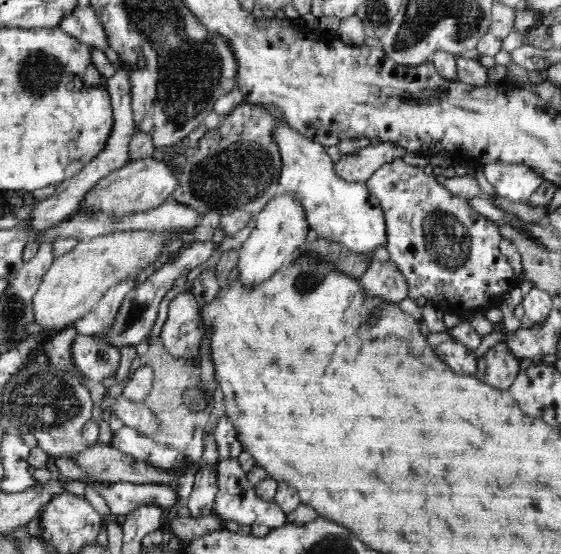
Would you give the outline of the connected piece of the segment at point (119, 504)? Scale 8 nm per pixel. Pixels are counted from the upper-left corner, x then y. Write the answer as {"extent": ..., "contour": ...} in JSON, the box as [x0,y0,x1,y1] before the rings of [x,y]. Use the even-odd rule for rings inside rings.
{"extent":[92,479,179,518],"contour":[[[92,479],[93,487],[105,499],[111,514],[123,518],[141,505],[156,505],[165,513],[179,505],[176,487],[129,482],[101,482]]]}

